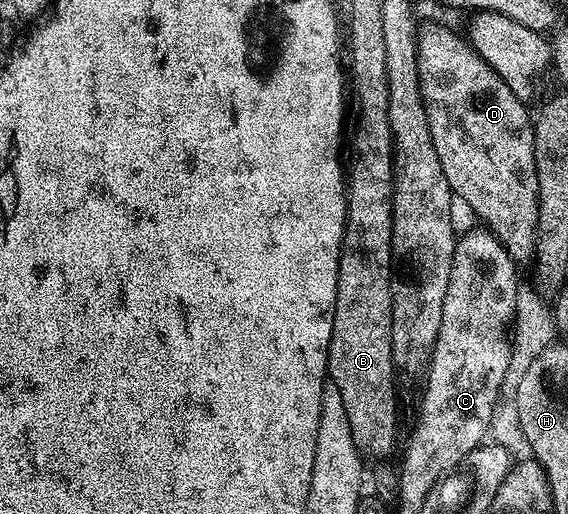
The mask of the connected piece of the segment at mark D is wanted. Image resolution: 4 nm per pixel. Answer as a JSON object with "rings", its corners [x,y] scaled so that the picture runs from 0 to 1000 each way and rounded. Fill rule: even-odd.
{"rings":[[[750,53],[734,62],[736,86],[736,171],[743,183],[743,198],[750,202],[754,251],[761,259],[761,282],[768,282],[768,305],[775,305],[775,329],[782,329],[782,344],[789,344],[789,360],[798,377],[815,387],[845,424],[854,440],[868,451],[884,473],[884,482],[908,508],[938,506],[940,461],[944,453],[944,422],[947,420],[947,354],[944,352],[944,305],[940,304],[940,243],[935,218],[926,218],[928,202],[887,165],[884,152],[854,123],[827,89],[819,74],[813,76],[799,60],[785,53]]]}

